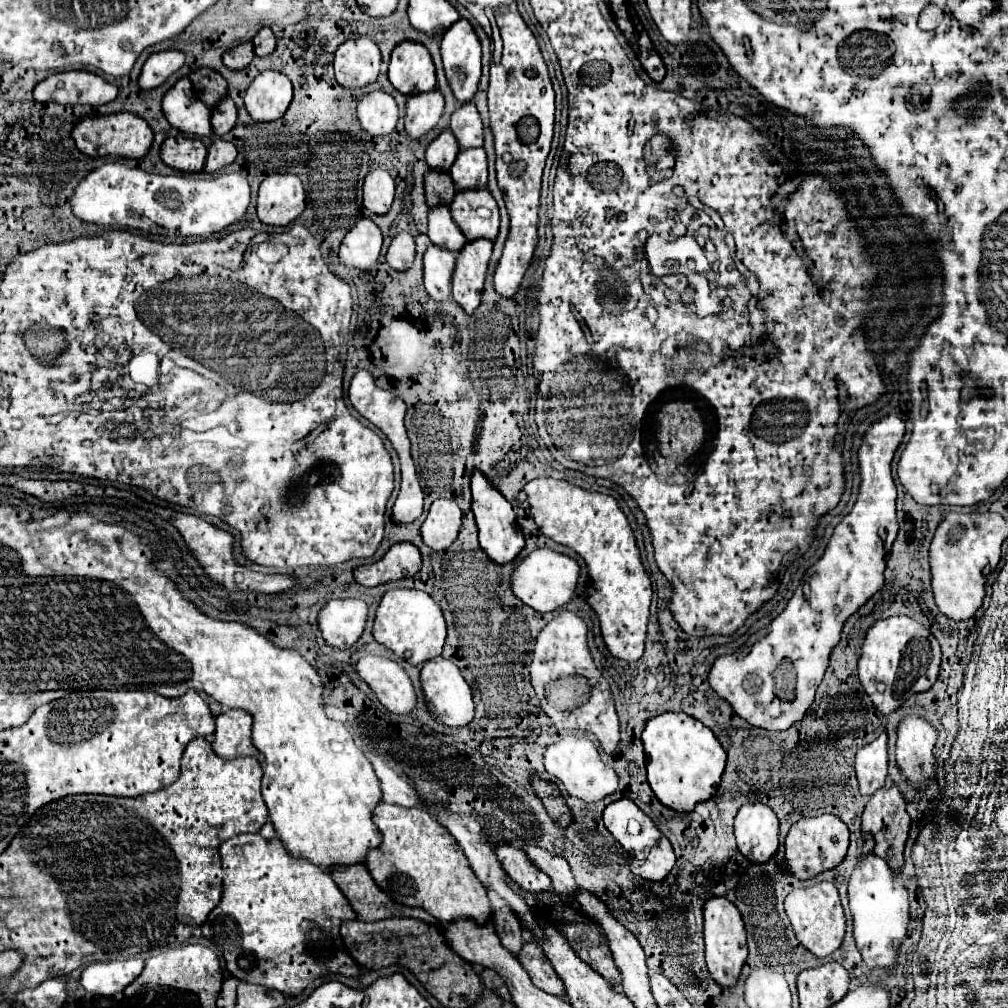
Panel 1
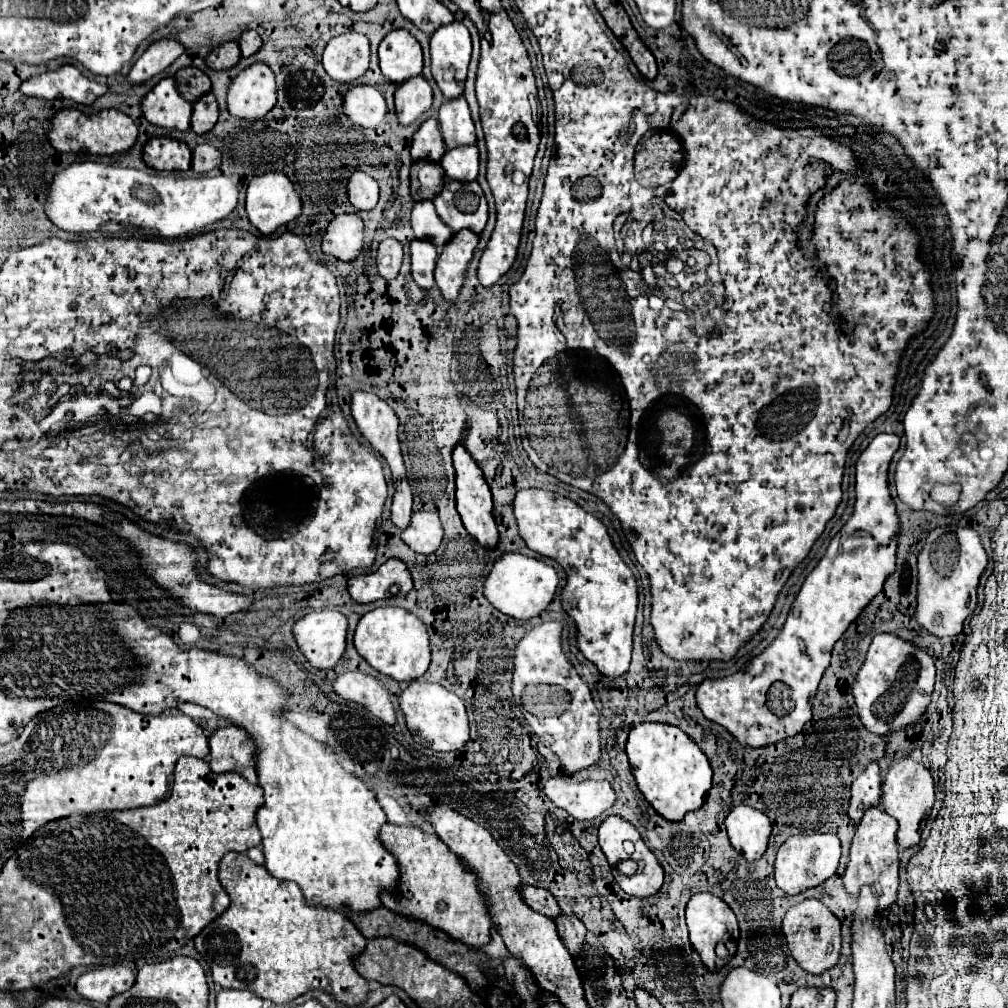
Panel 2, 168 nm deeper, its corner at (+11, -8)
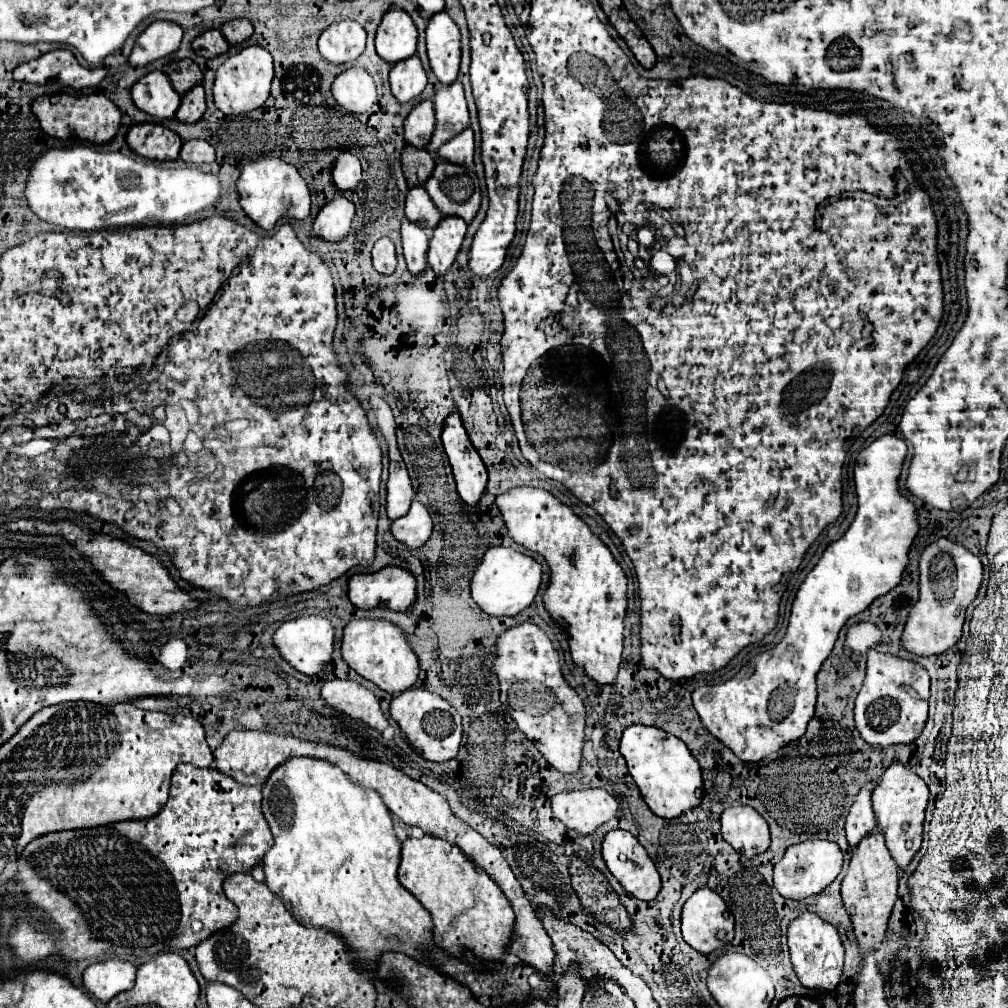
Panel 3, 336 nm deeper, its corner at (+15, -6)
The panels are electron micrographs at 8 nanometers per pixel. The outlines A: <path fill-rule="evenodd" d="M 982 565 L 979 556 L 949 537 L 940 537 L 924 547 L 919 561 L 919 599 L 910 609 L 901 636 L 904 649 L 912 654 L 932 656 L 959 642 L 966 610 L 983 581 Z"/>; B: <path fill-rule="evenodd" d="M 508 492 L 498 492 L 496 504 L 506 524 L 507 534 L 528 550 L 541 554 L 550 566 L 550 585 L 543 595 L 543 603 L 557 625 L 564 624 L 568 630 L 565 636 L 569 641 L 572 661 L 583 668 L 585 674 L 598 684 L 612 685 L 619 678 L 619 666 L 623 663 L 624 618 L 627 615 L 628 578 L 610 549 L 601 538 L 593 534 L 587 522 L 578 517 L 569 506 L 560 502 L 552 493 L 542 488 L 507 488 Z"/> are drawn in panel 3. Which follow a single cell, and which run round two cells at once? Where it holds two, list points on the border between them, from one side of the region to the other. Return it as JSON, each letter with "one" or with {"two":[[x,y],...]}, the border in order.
{"A":"one","B":"one"}

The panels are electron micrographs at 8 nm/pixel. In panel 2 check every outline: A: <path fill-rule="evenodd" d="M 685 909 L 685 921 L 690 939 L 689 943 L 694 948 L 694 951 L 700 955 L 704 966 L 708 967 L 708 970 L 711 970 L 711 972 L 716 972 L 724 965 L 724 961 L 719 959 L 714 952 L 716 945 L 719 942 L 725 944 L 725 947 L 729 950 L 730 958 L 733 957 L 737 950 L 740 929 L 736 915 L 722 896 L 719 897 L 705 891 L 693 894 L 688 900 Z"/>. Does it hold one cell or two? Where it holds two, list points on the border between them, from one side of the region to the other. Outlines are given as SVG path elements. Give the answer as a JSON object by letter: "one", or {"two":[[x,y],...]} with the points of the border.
{"A":"one"}

